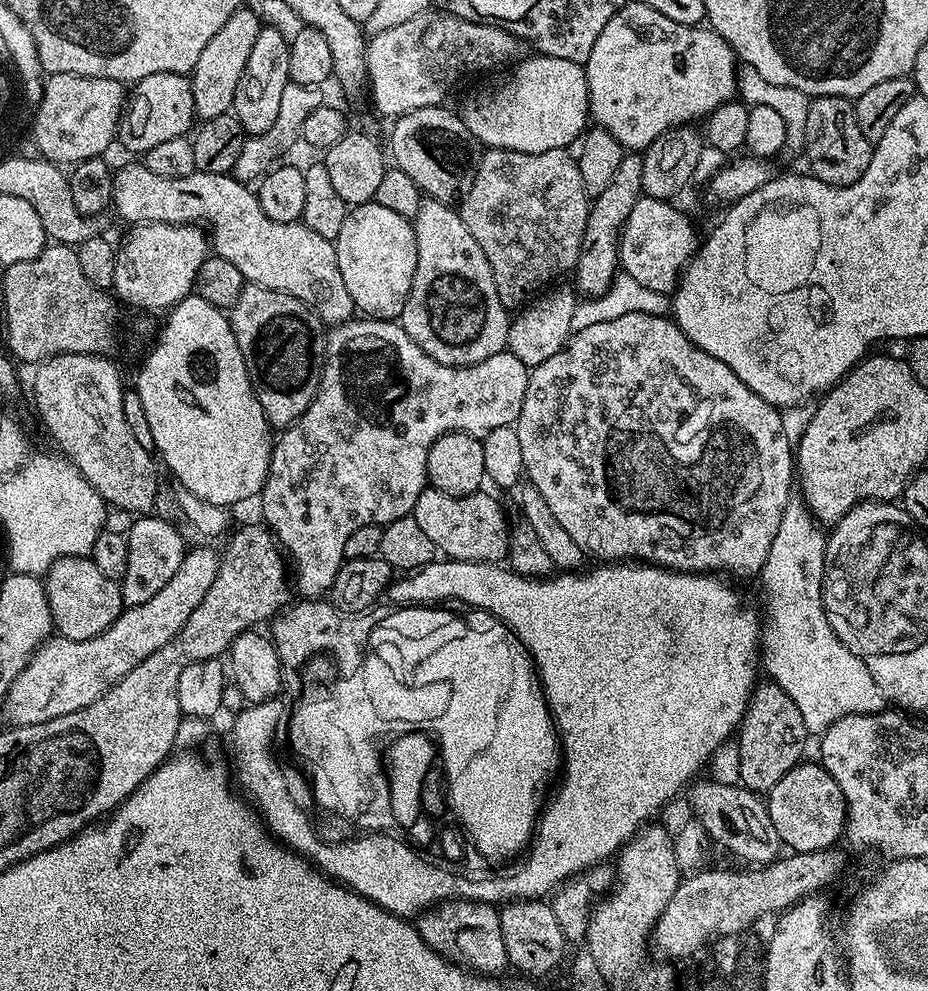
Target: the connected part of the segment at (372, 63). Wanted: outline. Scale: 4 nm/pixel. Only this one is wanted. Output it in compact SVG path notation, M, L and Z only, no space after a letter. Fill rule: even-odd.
M429 10L418 14L414 18L410 18L410 22L402 22L402 26L390 26L390 30L382 30L382 34L372 36L368 40L368 84L372 88L372 104L384 116L395 118L398 116L405 116L407 112L413 112L419 108L435 108L443 105L444 100L452 92L452 87L455 86L459 80L464 80L467 76L472 76L475 72L488 72L491 68L500 68L503 64L505 66L512 66L521 59L520 53L522 41L520 37L513 36L512 33L502 30L497 24L479 24L478 22L470 22L466 18L458 18L449 12L442 12L439 10Z

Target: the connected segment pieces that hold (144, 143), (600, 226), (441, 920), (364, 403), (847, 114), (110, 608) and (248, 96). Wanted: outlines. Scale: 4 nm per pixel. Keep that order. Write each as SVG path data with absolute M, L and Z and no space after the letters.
M185 73L150 74L131 85L120 118L118 144L128 152L143 154L161 142L170 142L170 138L187 137L194 128L192 120L196 119L192 82Z
M624 155L622 163L618 165L618 174L614 174L610 186L606 186L606 190L602 190L602 194L598 194L591 201L586 230L580 247L580 256L576 260L574 269L575 291L585 297L602 295L618 273L620 268L620 233L624 231L626 218L630 218L630 210L634 210L634 206L644 195L643 162L643 155Z
M445 900L421 912L415 926L423 940L452 964L477 974L500 974L509 963L499 918L499 911L481 900Z
M353 318L342 324L329 327L324 341L324 369L320 371L320 389L308 407L294 423L279 433L272 446L272 457L268 467L268 477L258 497L263 523L269 532L276 537L281 549L290 557L290 564L296 567L294 588L304 598L320 598L331 589L338 570L344 564L344 547L346 538L358 530L358 526L379 524L381 526L394 522L403 516L410 516L414 510L414 502L418 502L418 494L422 491L422 481L428 474L428 455L430 446L438 437L448 432L465 432L471 436L483 437L495 428L506 428L515 425L522 410L523 398L530 373L529 365L523 364L513 352L502 351L486 358L486 362L457 366L443 364L425 354L418 342L406 334L404 325L396 320L373 320L371 318Z
M813 96L811 97L808 113L806 114L806 134L804 135L804 147L802 155L808 159L811 175L817 176L822 182L830 186L850 186L862 178L866 166L870 166L873 141L862 134L858 127L858 114L855 103L847 96Z
M88 556L58 558L43 581L55 631L67 640L89 640L102 634L126 607L119 583L106 578Z
M261 27L258 38L254 38L254 47L250 50L250 58L246 62L246 70L242 70L242 78L238 78L238 90L234 90L232 112L242 122L248 136L257 136L266 130L278 118L278 106L282 99L282 90L289 84L290 74L290 41L282 38L278 30Z

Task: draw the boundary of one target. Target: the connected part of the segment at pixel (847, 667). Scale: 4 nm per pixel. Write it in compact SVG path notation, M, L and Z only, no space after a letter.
M790 498L786 502L786 510L782 510L782 522L778 525L778 534L774 534L774 542L770 546L770 554L766 554L766 562L764 563L764 571L762 573L762 581L764 580L764 608L762 607L762 668L769 672L771 679L778 686L782 686L782 690L786 690L786 694L790 694L790 698L794 698L794 706L798 706L798 710L802 714L802 722L806 722L806 730L810 734L823 734L832 723L838 718L849 716L850 714L870 714L871 712L885 711L886 701L882 690L878 690L878 682L874 682L874 678L870 678L870 670L866 670L866 666L862 662L862 658L858 658L854 653L841 642L834 634L834 630L828 621L828 615L824 612L824 546L826 543L826 532L819 520L813 516L807 503L800 498Z

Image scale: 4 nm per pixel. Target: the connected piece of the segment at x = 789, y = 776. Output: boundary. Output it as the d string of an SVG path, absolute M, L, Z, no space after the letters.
M801 762L793 766L778 783L766 793L766 803L770 822L774 822L774 830L778 830L778 838L785 849L795 852L822 851L824 848L833 847L836 839L844 836L844 822L846 809L844 795L838 790L838 782L830 778L830 774L819 762Z

